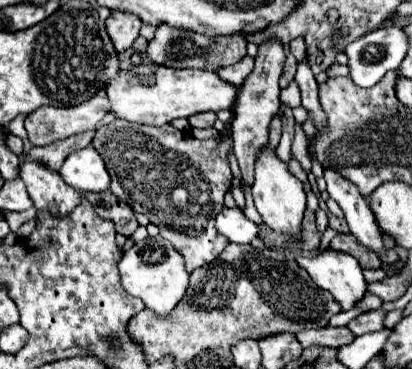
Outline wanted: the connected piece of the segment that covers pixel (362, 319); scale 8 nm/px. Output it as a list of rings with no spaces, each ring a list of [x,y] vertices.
[[[375,309],[375,311],[367,311],[363,315],[359,315],[357,319],[349,321],[345,327],[357,337],[357,335],[363,335],[363,333],[373,333],[373,331],[381,331],[383,329],[383,317],[385,313],[381,309]]]

